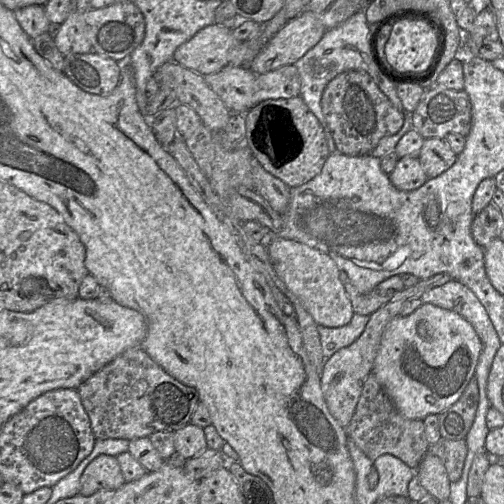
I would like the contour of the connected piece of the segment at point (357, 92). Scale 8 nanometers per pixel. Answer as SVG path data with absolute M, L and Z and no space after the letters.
M350 70L337 75L325 87L321 105L337 151L349 156L369 155L382 138L396 134L404 123L403 113L393 106L373 78L364 71Z

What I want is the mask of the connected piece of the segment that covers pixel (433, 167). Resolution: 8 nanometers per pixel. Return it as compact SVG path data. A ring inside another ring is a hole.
M428 138L424 140L418 158L428 178L434 178L452 167L457 156L445 139Z

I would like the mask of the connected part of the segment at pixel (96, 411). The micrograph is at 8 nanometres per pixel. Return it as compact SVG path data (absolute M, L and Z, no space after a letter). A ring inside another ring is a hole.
M132 347L86 379L76 390L90 418L96 439L128 439L149 437L158 431L176 431L190 423L199 403L198 392L173 378L141 347Z

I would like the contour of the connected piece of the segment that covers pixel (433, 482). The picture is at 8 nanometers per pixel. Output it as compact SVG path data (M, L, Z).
M426 453L415 471L421 485L437 501L444 501L450 496L450 480L441 459Z

